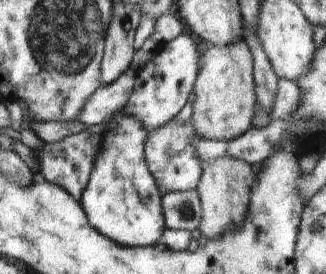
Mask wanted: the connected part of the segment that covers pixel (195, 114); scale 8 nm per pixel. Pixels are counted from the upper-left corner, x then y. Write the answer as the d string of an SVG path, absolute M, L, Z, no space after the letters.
M242 37L225 47L208 45L207 51L199 57L199 75L193 92L195 98L190 121L199 138L231 141L249 131L249 127L253 126L257 98L253 56Z

